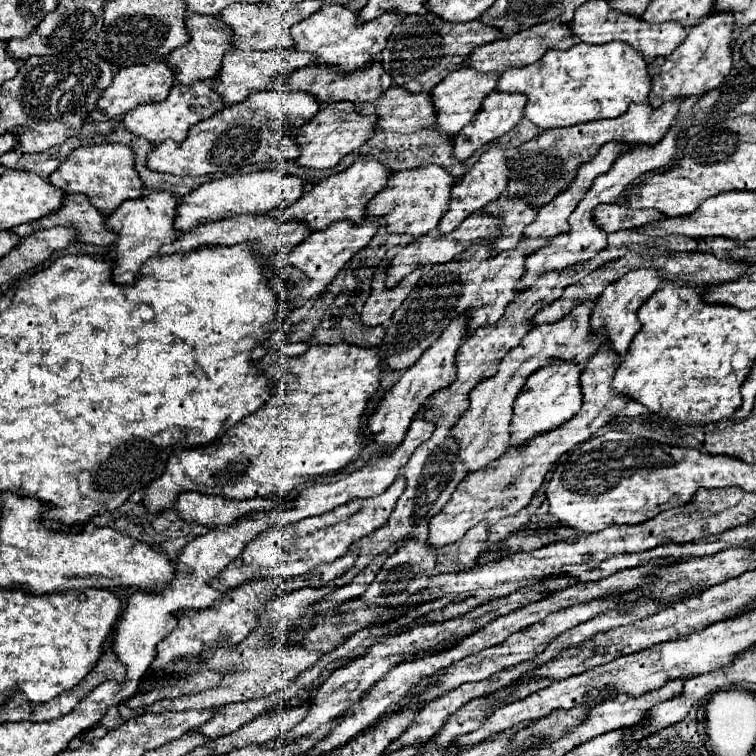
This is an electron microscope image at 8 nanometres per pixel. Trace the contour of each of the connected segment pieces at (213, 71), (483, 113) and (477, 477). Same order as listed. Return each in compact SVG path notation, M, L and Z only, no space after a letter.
M186 15L184 23L186 23L186 29L188 29L190 41L184 47L174 49L164 59L164 63L172 69L174 79L182 85L190 85L190 83L200 81L200 79L216 77L218 71L220 71L220 63L222 63L224 53L232 49L232 45L230 45L232 29L228 25L224 25L224 21L218 15L204 15L204 17L202 15Z
M492 91L484 101L470 125L466 125L454 137L454 155L464 163L474 151L486 143L512 131L524 115L526 97L520 93L498 93Z
M602 345L600 351L588 361L588 365L580 377L582 409L572 419L568 419L564 425L560 425L558 429L538 435L536 439L532 439L530 443L526 443L520 449L512 447L508 453L504 453L496 461L496 467L470 473L468 479L464 479L464 483L460 483L460 487L456 487L456 495L452 495L452 499L448 501L448 507L444 507L444 511L440 511L440 515L432 517L428 543L434 545L436 549L444 547L444 545L454 543L460 537L464 537L466 531L478 523L492 525L492 523L496 523L508 515L516 515L520 509L528 507L530 499L536 495L536 491L544 483L544 477L550 471L550 467L564 453L568 453L574 445L588 441L598 429L602 429L614 417L614 413L622 411L630 403L628 397L612 395L612 389L610 389L612 375L616 371L618 361L620 361L620 357L608 345Z

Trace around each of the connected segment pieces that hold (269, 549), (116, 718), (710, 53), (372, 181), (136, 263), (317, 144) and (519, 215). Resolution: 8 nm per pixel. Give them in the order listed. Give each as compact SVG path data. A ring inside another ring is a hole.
M396 479L396 483L392 483L392 487L384 491L384 495L378 495L372 499L356 499L332 511L305 518L295 524L268 529L266 533L258 535L244 547L242 555L236 557L230 563L230 567L224 569L212 581L212 587L228 591L228 587L238 587L240 583L256 577L284 577L284 579L300 577L314 565L336 561L350 549L354 541L370 535L372 531L376 531L378 527L386 523L402 491L404 491L404 479Z
M110 707L110 709L108 709L108 713L100 719L100 723L98 723L98 725L106 727L106 729L114 729L114 727L118 727L122 721L124 721L124 719L120 717L118 707Z
M710 15L702 19L698 25L690 27L686 39L672 55L654 59L648 65L648 75L652 79L652 91L648 99L650 105L656 109L662 103L694 95L700 97L706 91L718 87L732 69L732 49L730 49L732 33L734 33L732 19L722 19L722 15Z
M362 155L346 171L322 179L318 185L308 189L296 203L292 203L290 207L284 207L284 209L270 211L268 217L276 219L276 221L282 221L282 223L300 221L300 223L306 223L308 227L312 227L312 231L320 231L320 229L328 227L330 223L334 223L334 221L360 223L366 217L368 201L376 193L382 191L388 177L390 177L390 173L384 171L384 167L380 167L380 163L376 163L376 159L368 159L366 155Z
M158 191L158 193L150 193L150 195L136 199L136 201L124 201L112 215L108 215L104 219L104 223L108 223L106 227L118 235L118 239L114 243L116 267L112 271L112 281L116 285L134 283L136 273L140 271L144 261L154 257L164 243L172 243L178 237L172 227L174 215L176 215L176 211L174 211L176 201L178 201L178 197L174 197L172 193Z
M349 101L325 105L316 113L314 119L304 123L296 133L296 143L300 147L300 157L296 163L300 167L308 169L330 169L340 163L340 159L352 151L356 151L360 145L368 141L368 135L372 135L372 123L376 123L374 115L358 115L354 111L354 104Z
M496 199L494 203L488 203L482 209L484 215L492 215L492 217L500 217L504 221L504 227L512 227L512 225L528 225L532 223L532 219L536 219L536 209L530 207L528 203L524 203L524 199Z

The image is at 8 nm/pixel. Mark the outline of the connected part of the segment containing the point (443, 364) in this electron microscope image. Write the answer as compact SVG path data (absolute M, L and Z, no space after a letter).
M466 317L454 319L448 325L448 329L436 339L436 343L432 347L428 347L428 351L424 351L424 355L410 369L406 369L402 373L400 381L384 395L384 399L378 403L374 413L368 417L368 429L374 435L376 455L382 455L382 453L388 453L388 451L396 449L402 443L402 439L404 439L414 415L422 409L424 401L430 395L434 395L436 391L446 389L454 381L454 377L456 377L454 355L456 355L460 343L466 337L466 325L468 325Z

